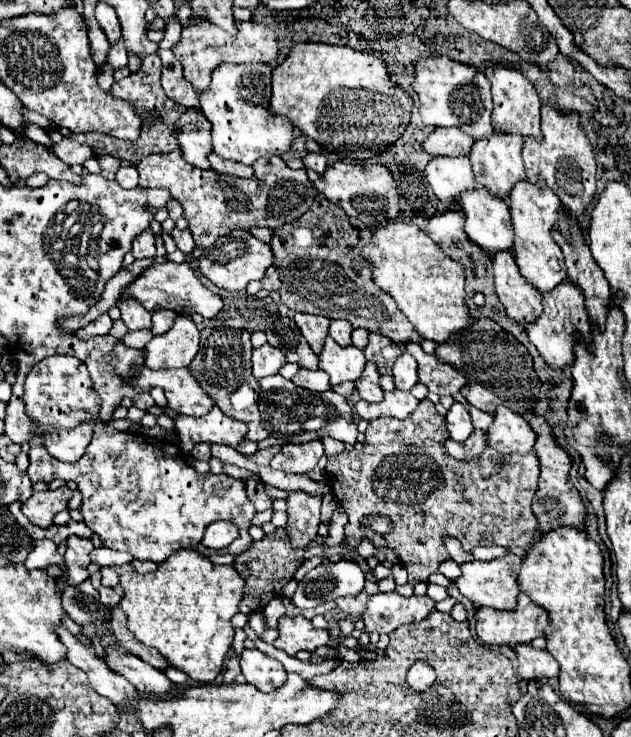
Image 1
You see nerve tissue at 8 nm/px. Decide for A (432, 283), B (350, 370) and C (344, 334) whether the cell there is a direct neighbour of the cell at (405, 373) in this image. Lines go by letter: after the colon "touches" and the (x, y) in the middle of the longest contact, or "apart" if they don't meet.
A: apart
B: apart
C: apart

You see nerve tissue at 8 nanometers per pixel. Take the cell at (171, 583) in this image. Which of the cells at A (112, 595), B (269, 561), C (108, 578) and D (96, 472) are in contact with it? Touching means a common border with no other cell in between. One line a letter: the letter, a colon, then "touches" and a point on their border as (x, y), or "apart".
A: touches (122, 594)
B: touches (243, 586)
C: touches (119, 577)
D: touches (178, 549)

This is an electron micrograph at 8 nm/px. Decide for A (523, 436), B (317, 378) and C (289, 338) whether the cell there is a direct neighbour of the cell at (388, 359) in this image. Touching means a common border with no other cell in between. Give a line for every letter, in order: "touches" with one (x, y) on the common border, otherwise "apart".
A: apart
B: apart
C: apart

